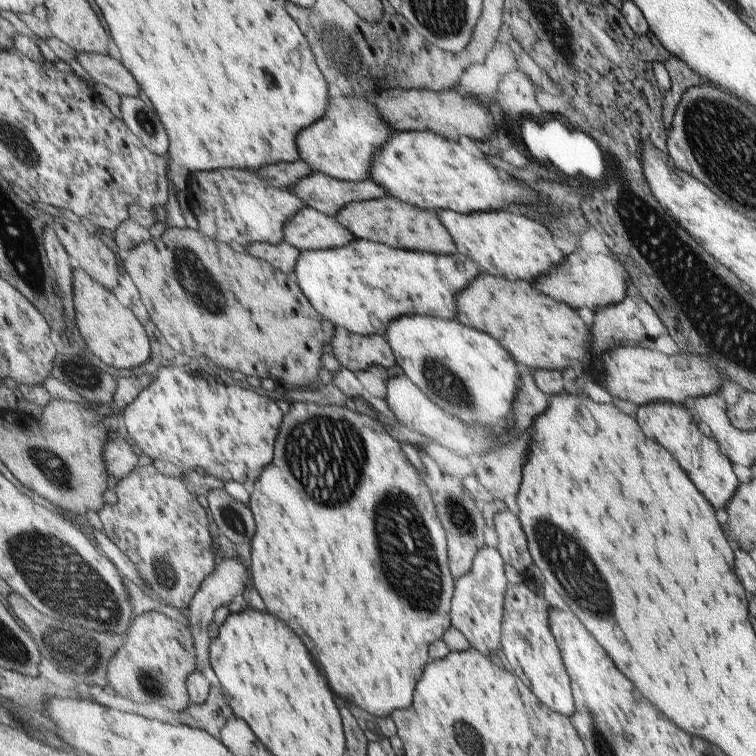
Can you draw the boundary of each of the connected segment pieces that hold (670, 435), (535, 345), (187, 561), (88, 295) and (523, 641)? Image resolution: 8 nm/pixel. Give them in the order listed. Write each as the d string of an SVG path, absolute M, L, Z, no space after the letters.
M659 401L638 406L637 420L639 424L643 424L643 432L647 432L647 436L659 440L659 444L663 444L663 448L667 448L667 452L671 452L671 456L675 456L679 464L683 464L687 476L695 480L695 488L699 488L699 492L703 492L703 496L707 496L707 500L711 500L715 508L725 508L725 504L733 498L739 482L731 470L729 459L721 452L721 448L717 447L715 439L711 440L699 431L691 412L688 412L682 403Z
M478 273L465 288L454 294L454 320L462 325L479 328L491 338L499 342L499 346L513 356L530 371L535 369L562 370L570 366L571 360L578 360L588 366L589 355L585 353L585 340L590 338L589 327L580 319L577 311L570 306L551 300L546 294L540 293L531 283L522 280L505 280L494 273Z
M152 464L149 466L136 466L132 474L125 478L119 479L116 485L117 500L114 505L105 505L104 509L100 511L100 517L104 524L104 531L109 535L109 538L137 565L137 568L141 571L142 577L148 584L148 586L154 591L160 599L163 599L167 604L177 607L178 609L190 608L194 596L198 590L202 587L202 584L206 582L206 578L209 578L217 568L217 556L215 556L215 542L213 542L213 536L209 532L209 518L207 518L207 507L201 499L197 498L191 490L187 490L187 486L183 482L179 482L177 478L169 478L169 476L163 476L159 473L159 470Z
M83 268L74 270L73 285L75 324L88 348L107 366L137 371L138 366L151 358L151 342L144 324L129 307L119 302L117 292L108 289Z
M525 584L511 585L507 591L507 620L503 623L503 640L500 649L515 676L520 676L524 685L534 692L547 708L569 718L573 715L574 702L565 672L563 661L559 658L559 649L553 642L547 624L547 602L541 593L534 593Z

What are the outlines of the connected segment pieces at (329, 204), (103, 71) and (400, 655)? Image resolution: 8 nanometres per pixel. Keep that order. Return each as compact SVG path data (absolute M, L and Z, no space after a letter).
M319 171L298 180L291 190L301 197L305 206L328 217L335 217L339 209L346 204L378 199L386 195L386 192L369 178L357 182L340 181Z
M86 52L76 53L76 60L95 82L113 89L121 98L141 94L137 80L122 60L116 60L108 54Z
M302 402L292 404L289 413L283 419L273 462L265 467L262 474L250 494L249 505L256 518L256 535L251 542L251 564L253 564L255 586L261 592L267 604L267 610L279 616L281 620L285 620L305 640L307 648L311 648L311 654L325 670L331 688L341 698L357 704L359 708L363 708L374 717L386 717L394 711L409 707L415 683L428 663L427 646L449 628L449 602L451 602L451 592L454 592L453 578L449 574L450 570L447 570L445 533L437 518L435 507L431 504L426 482L418 470L407 461L397 440L393 439L383 429L383 425L374 418L353 412L345 406L323 406Z

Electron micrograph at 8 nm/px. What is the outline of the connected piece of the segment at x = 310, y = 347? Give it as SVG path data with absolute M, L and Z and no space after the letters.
M169 227L160 237L152 238L150 241L132 248L123 254L123 261L128 276L135 284L141 300L150 312L152 322L157 326L164 340L175 351L182 352L191 359L211 364L214 368L221 367L229 371L238 370L244 375L256 376L267 384L272 381L285 381L289 384L306 387L313 382L319 382L319 370L322 368L321 356L323 356L325 344L331 344L334 339L337 327L311 304L292 274L284 273L266 260L261 260L249 253L235 252L229 244L204 235L201 230L179 227Z

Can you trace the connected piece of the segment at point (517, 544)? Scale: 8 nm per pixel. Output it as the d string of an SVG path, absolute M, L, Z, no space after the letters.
M499 510L494 514L494 529L497 534L496 548L502 554L503 562L523 574L532 566L524 532L513 512Z

